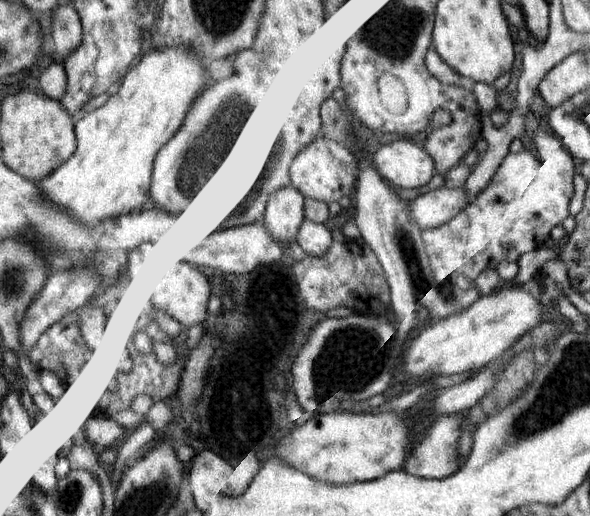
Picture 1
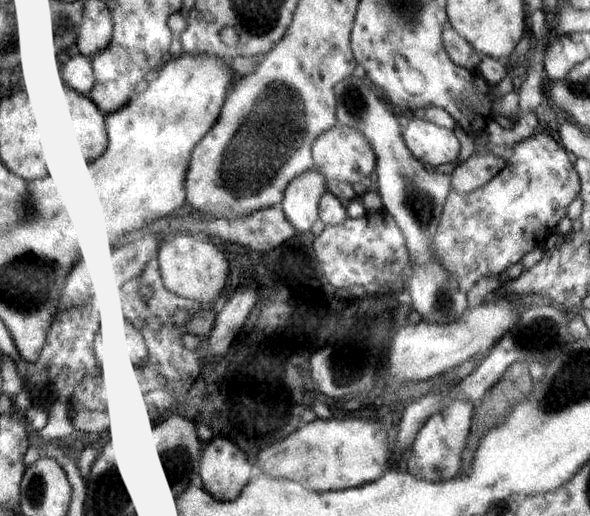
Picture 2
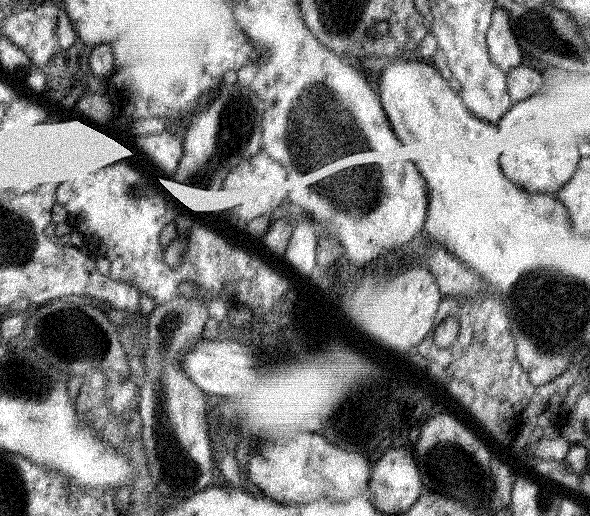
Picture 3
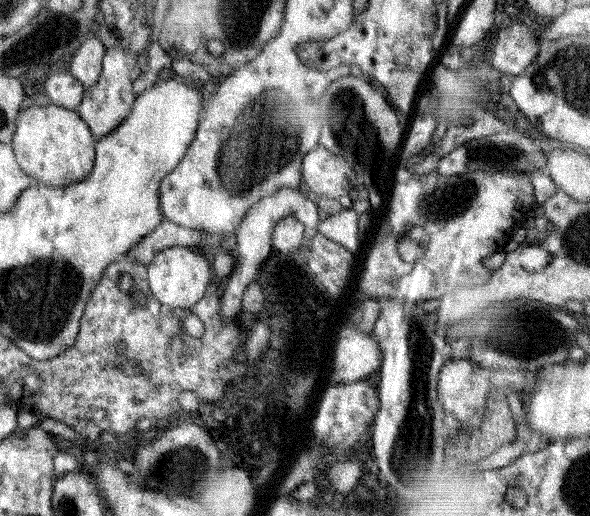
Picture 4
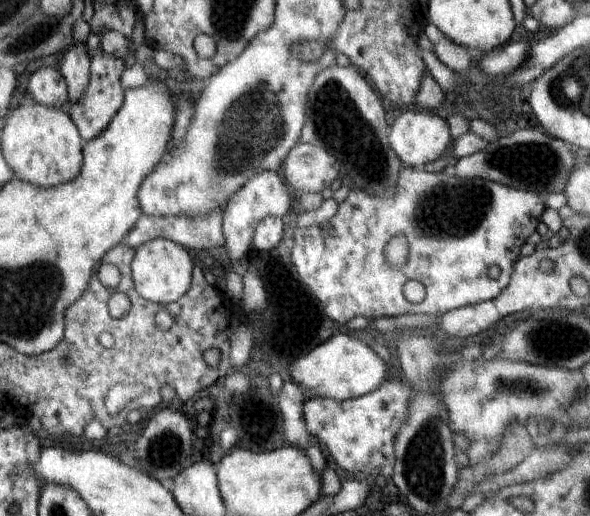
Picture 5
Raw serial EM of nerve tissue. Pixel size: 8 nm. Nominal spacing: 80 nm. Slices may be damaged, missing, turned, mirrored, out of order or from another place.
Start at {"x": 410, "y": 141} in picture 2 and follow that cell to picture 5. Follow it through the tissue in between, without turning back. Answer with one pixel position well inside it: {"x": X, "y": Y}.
{"x": 420, "y": 138}

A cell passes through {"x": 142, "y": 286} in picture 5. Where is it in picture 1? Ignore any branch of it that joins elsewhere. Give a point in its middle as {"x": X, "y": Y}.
{"x": 177, "y": 289}

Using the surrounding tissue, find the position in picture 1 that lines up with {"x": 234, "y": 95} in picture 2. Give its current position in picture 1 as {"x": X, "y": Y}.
{"x": 191, "y": 101}

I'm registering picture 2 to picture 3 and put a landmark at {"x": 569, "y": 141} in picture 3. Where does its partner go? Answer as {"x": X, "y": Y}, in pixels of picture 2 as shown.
{"x": 1, "y": 130}

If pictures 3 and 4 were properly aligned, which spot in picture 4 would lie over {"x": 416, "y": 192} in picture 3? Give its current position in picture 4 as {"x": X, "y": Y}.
{"x": 180, "y": 185}

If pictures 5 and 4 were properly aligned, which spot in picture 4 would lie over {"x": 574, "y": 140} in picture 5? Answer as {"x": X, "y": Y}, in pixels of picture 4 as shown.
{"x": 563, "y": 135}

